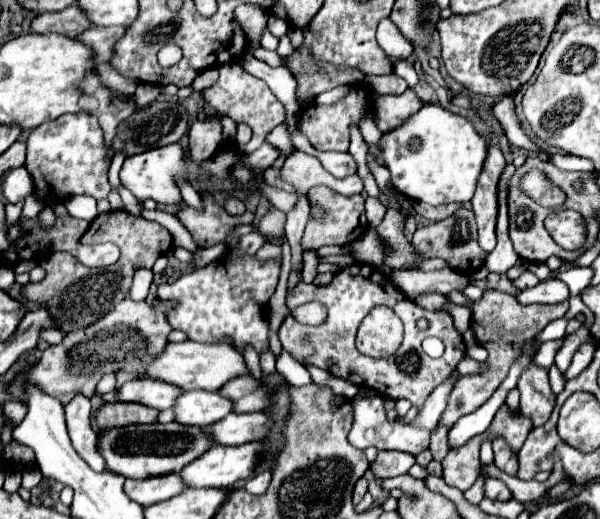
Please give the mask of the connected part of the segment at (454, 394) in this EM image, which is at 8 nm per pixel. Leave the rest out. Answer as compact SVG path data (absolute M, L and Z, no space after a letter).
M485 289L481 299L475 299L475 301L469 303L469 309L471 309L471 331L473 331L477 343L481 343L489 351L489 357L487 357L485 369L481 373L463 375L459 379L459 383L455 385L455 389L451 391L449 405L447 405L445 413L441 415L441 425L435 433L431 433L429 451L433 453L435 461L441 461L445 457L445 453L449 451L449 445L447 445L449 427L459 417L463 417L467 413L473 413L477 407L481 407L491 397L491 393L507 377L509 367L513 365L513 361L523 355L525 347L529 343L537 341L537 335L545 329L547 323L565 315L565 311L569 309L569 301L551 305L531 304L523 306L513 299L513 295L507 295L507 293L501 293L501 291L495 291L495 289Z

